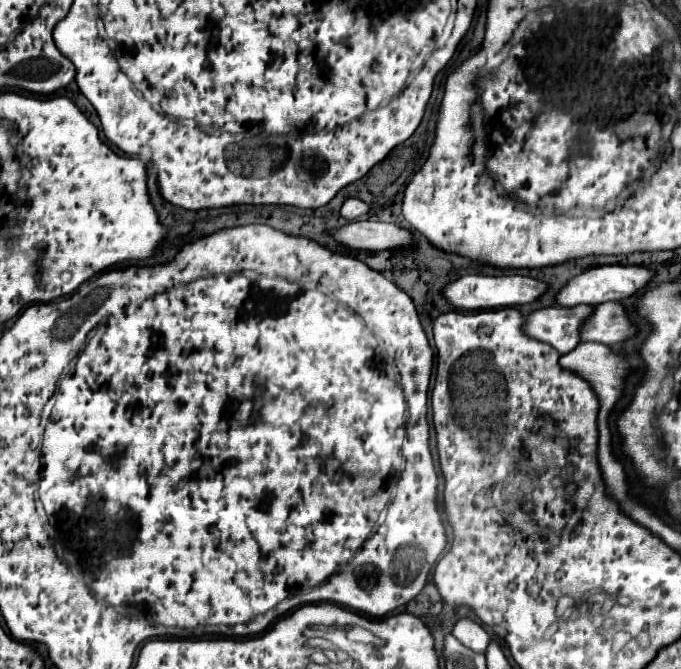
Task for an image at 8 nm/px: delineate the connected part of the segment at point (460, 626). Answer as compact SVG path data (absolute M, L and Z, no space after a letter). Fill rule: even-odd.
M458 621L454 625L452 635L456 635L456 639L466 645L468 649L472 649L474 653L486 653L488 645L490 645L490 635L486 633L486 629L474 621Z

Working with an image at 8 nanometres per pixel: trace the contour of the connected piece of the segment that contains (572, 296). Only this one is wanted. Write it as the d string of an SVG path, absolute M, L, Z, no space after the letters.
M602 265L602 267L592 267L588 271L584 271L582 275L570 279L566 283L566 287L562 287L562 291L558 293L558 303L560 305L600 305L606 301L622 301L626 297L636 295L638 291L642 291L650 281L652 281L654 273L642 265Z

